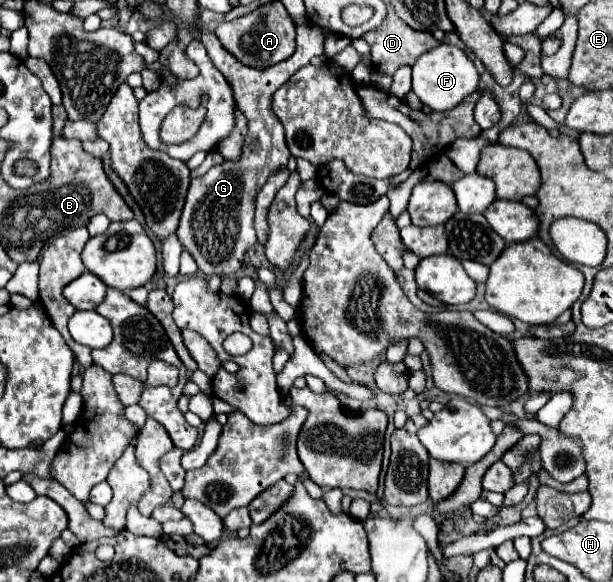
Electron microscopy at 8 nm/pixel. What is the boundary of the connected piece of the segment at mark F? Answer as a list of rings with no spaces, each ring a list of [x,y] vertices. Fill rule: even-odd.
[[[440,44],[428,52],[424,52],[416,64],[412,66],[412,92],[420,98],[422,104],[430,106],[436,112],[450,110],[458,106],[468,94],[478,90],[478,72],[466,52],[456,46]]]

